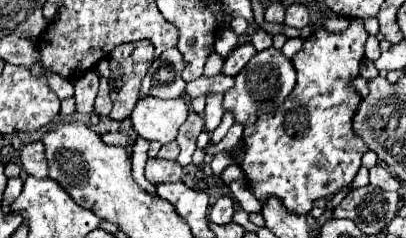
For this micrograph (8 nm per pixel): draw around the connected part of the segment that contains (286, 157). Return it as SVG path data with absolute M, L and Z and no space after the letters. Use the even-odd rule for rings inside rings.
M355 19L349 27L340 34L328 32L324 27L318 27L305 40L304 47L292 57L292 65L298 73L298 81L290 97L276 109L276 113L268 113L260 117L256 125L244 129L246 153L240 161L240 167L246 171L248 181L252 185L252 193L258 201L264 201L270 195L282 199L284 207L294 213L308 213L312 209L314 199L334 195L342 187L350 185L354 175L360 169L360 159L368 151L364 141L356 137L352 131L352 117L358 109L362 97L350 87L350 79L358 75L358 65L364 57L364 43L368 33L364 31L362 19Z

